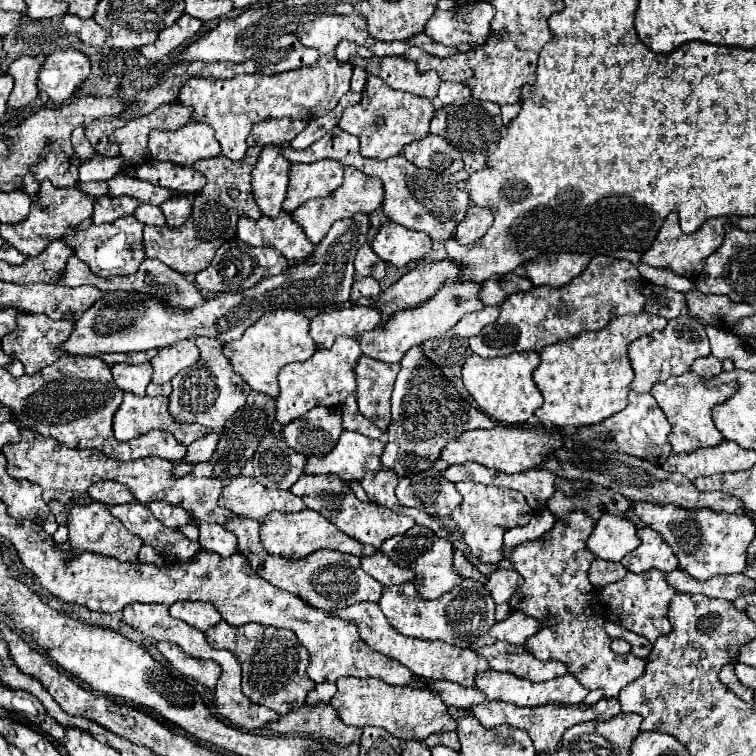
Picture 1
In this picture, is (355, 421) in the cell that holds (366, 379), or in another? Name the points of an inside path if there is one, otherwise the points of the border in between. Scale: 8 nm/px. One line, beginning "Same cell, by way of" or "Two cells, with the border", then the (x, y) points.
Two cells, with the border (355, 394), (359, 411), (373, 425), (376, 425), (381, 431), (386, 433)

